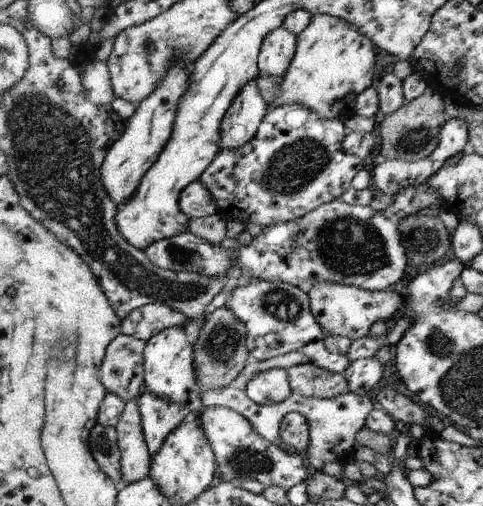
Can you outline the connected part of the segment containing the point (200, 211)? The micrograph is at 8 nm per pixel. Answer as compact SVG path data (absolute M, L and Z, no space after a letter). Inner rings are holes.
M200 181L188 186L181 196L181 207L192 219L218 214L212 191Z

